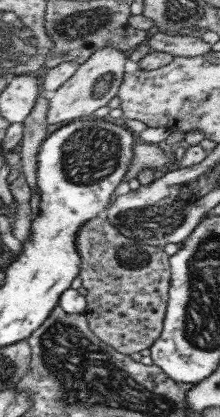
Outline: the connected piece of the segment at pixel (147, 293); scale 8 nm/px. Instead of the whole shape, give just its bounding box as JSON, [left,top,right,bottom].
[74,216,170,355]

